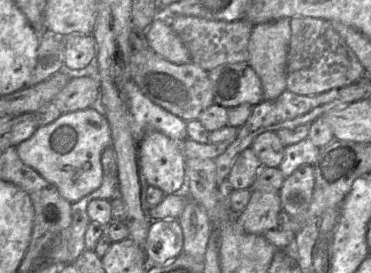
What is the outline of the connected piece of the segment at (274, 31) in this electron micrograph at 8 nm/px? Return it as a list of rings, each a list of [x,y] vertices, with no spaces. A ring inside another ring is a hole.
[[[281,18],[257,24],[249,39],[247,63],[262,82],[264,100],[274,100],[287,90],[290,19]]]

